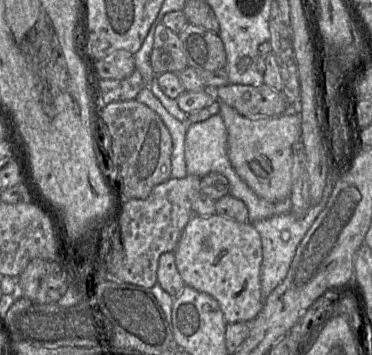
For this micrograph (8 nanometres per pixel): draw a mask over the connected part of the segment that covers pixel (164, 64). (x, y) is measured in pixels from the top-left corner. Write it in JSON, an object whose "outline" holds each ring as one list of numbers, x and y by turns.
{"outline":[[160,23,155,31,150,62,154,74,179,73,188,67,187,57,179,35]]}

